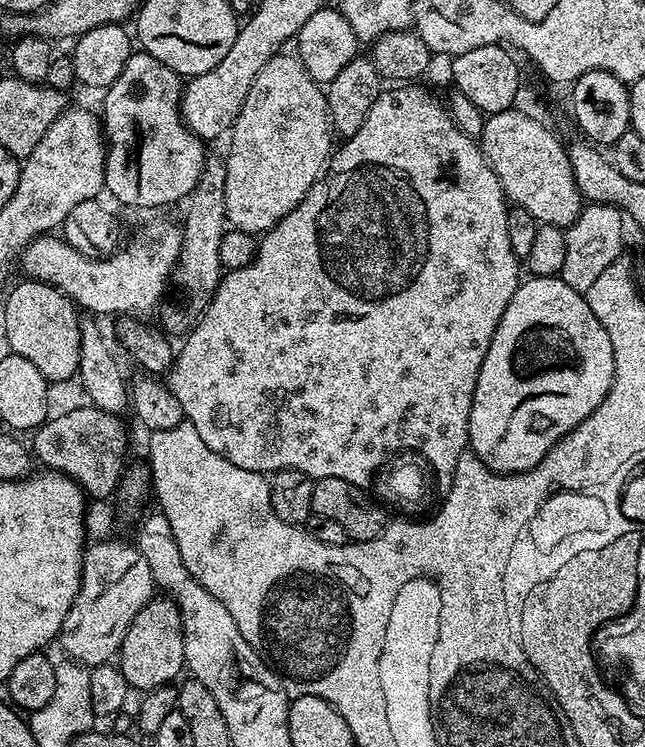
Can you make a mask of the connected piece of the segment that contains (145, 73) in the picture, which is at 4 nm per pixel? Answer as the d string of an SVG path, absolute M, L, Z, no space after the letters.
M143 50L133 51L132 57L122 66L122 74L103 93L104 112L102 127L106 141L104 154L104 187L120 204L128 208L164 208L167 204L187 201L204 169L205 141L194 135L180 114L182 78L170 66L162 66Z

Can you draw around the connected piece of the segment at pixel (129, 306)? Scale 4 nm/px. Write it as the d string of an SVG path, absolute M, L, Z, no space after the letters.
M152 220L137 234L125 252L120 250L111 256L97 258L83 256L59 235L45 234L24 249L22 265L31 279L54 286L85 313L100 318L112 316L115 312L119 317L148 318L156 307L161 307L160 299L164 291L170 288L172 271L180 253L181 235L179 223Z

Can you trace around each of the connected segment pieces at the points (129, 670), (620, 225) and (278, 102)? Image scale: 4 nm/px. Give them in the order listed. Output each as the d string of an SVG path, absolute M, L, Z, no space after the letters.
M154 598L146 606L142 606L142 610L138 610L120 647L118 667L125 676L129 689L140 688L141 693L171 685L172 679L180 671L185 671L182 614L174 600Z
M587 203L578 218L565 229L565 261L559 278L572 290L587 293L591 284L602 274L606 267L613 264L621 255L624 238L624 214L610 204Z
M292 54L284 55L272 56L270 62L258 70L258 78L254 78L254 86L250 86L246 102L242 102L242 110L230 129L232 145L224 160L226 214L227 223L238 232L263 234L286 218L286 214L290 214L290 210L294 210L294 206L298 206L298 202L302 202L315 186L334 151L334 133L325 89L306 74L299 58Z

